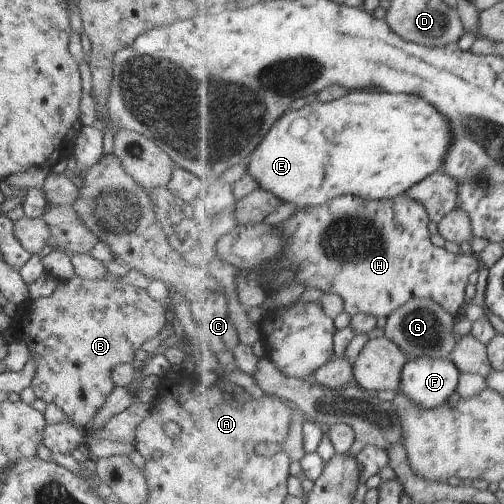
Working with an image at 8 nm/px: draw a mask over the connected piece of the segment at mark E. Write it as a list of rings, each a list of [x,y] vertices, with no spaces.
[[[354,90],[329,104],[312,102],[304,106],[301,110],[286,112],[275,123],[275,130],[271,130],[267,140],[263,140],[263,146],[251,156],[249,164],[240,169],[247,170],[259,186],[278,196],[281,202],[303,209],[321,206],[343,194],[355,194],[371,201],[398,197],[442,170],[454,144],[452,122],[419,95]]]

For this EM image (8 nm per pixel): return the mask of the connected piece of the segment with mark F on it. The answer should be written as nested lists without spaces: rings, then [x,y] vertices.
[[[410,357],[398,392],[423,408],[437,409],[455,394],[460,374],[459,367],[450,358]]]

